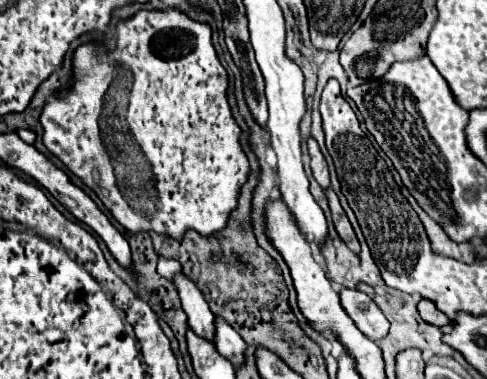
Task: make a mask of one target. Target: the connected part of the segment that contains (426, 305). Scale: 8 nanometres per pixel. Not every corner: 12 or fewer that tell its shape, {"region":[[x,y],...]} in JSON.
{"region":[[423,298],[419,308],[421,318],[441,328],[451,322],[435,308],[431,300]]}

